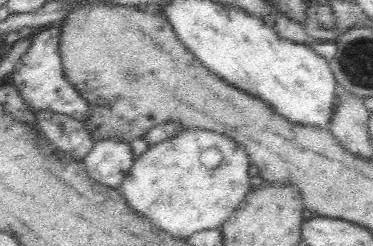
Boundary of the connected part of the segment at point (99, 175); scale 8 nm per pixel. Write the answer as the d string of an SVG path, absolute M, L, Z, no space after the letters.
M110 138L97 140L83 164L92 179L116 189L134 160L129 142Z

